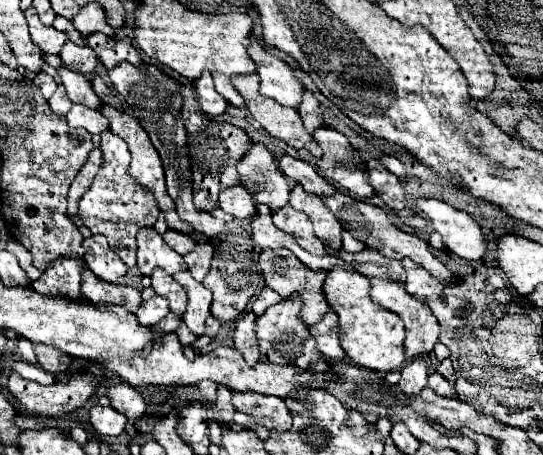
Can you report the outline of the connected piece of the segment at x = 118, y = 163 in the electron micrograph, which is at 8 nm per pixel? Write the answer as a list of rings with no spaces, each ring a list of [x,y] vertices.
[[[101,132],[101,152],[103,162],[101,168],[89,186],[89,190],[79,200],[77,216],[83,220],[83,224],[91,230],[91,234],[103,234],[109,240],[109,246],[119,254],[119,258],[127,266],[135,266],[135,234],[139,228],[153,226],[159,210],[155,204],[155,198],[145,188],[137,188],[135,180],[127,176],[127,164],[131,162],[131,156],[127,152],[127,144],[119,140],[113,132]]]

